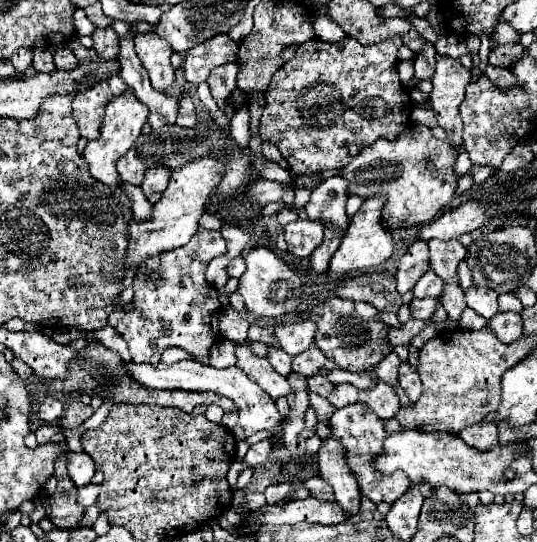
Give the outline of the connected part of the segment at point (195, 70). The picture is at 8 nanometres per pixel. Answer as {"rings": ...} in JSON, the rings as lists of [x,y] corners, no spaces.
{"rings":[[[226,33],[214,35],[204,43],[186,51],[184,59],[184,75],[186,81],[198,85],[206,81],[214,67],[222,63],[236,61],[238,57],[238,43],[234,43]]]}

